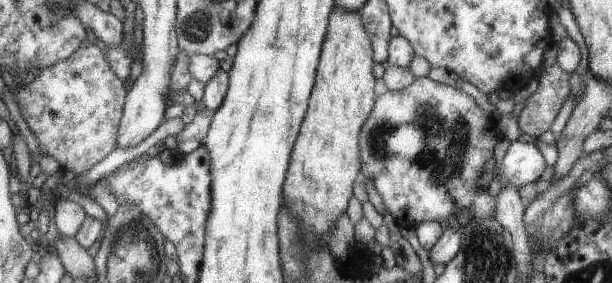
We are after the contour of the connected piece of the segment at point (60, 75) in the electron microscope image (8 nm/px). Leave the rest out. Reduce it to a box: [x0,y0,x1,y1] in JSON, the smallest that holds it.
[16,44,124,174]

